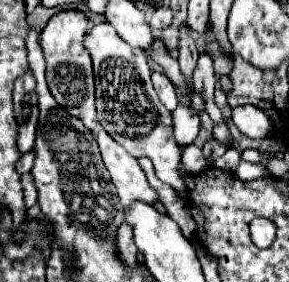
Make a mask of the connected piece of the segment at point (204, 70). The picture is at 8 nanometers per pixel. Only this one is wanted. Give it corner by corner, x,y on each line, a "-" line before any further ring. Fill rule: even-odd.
207,54
199,56
197,68
193,72
193,92
203,96
205,102
205,112
211,116
215,124
225,122
221,116
221,110
215,104
215,76
213,76
213,64

